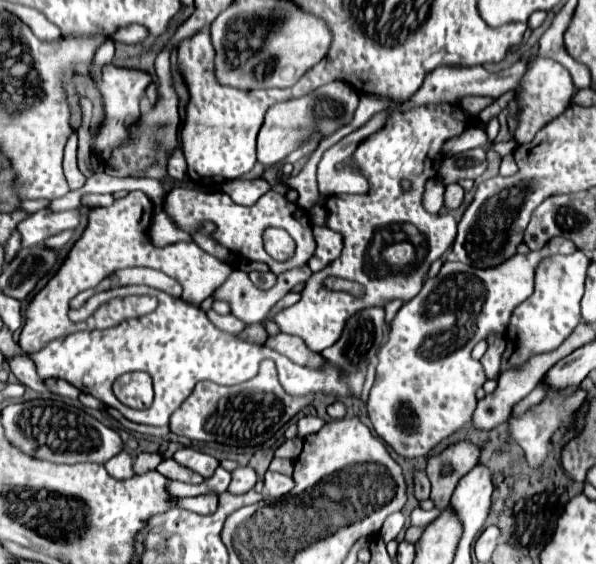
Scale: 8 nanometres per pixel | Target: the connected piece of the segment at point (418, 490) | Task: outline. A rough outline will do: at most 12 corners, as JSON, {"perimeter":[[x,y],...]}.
{"perimeter":[[413,470],[413,494],[417,500],[429,498],[429,478]]}

